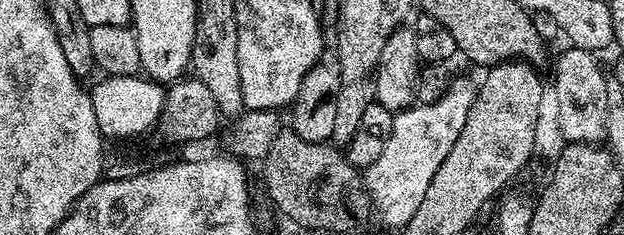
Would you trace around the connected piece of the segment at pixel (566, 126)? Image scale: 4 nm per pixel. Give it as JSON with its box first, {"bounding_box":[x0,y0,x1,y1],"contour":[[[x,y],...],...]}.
{"bounding_box":[550,47,608,145],"contour":[[[565,47],[565,52],[556,60],[556,77],[550,84],[550,100],[552,96],[552,120],[556,123],[556,128],[565,137],[565,141],[573,144],[594,144],[599,145],[607,134],[606,126],[606,82],[608,76],[606,72],[596,65],[597,57],[585,48]]]}

